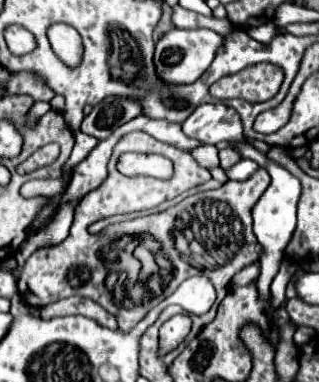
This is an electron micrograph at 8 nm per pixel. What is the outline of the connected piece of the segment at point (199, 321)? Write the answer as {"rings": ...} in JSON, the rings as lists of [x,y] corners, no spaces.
{"rings":[[[213,306],[207,314],[203,314],[203,316],[191,316],[193,318],[193,330],[191,330],[191,336],[195,336],[205,324],[209,324],[211,322],[211,318],[215,316],[215,312],[217,312],[217,308]]]}

